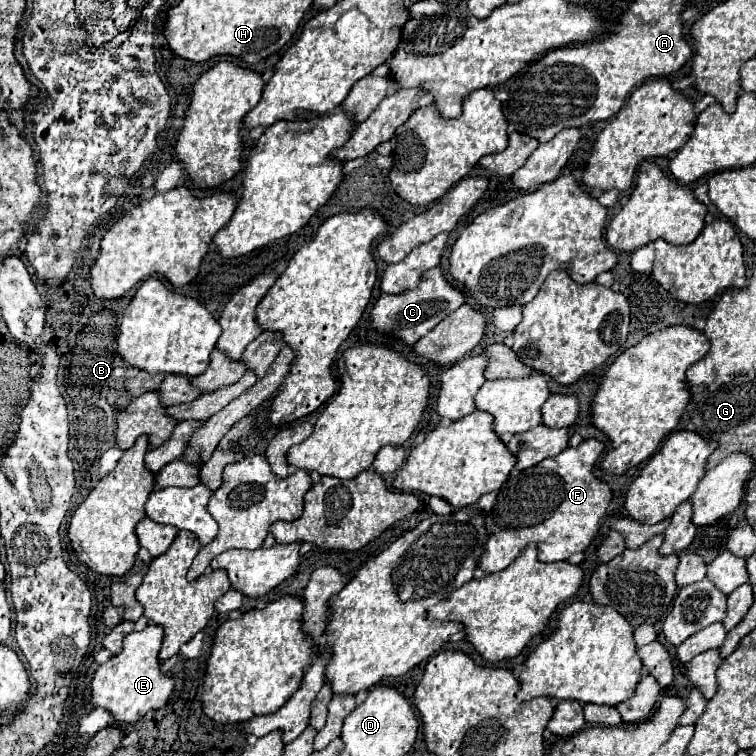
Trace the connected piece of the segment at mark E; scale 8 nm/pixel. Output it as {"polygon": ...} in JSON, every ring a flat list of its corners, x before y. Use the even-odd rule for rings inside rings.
{"polygon":[[149,624,141,632,131,632,123,640,123,650,101,664,93,674,91,696,93,704,113,712,117,722,135,722,149,710,163,708,175,692,175,678,161,670,159,644,163,642,163,628]]}

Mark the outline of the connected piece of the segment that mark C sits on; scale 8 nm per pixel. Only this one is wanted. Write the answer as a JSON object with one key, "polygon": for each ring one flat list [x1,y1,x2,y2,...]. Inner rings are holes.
{"polygon":[[437,266,423,274,421,284,415,290,407,290,395,296,381,294,381,298,375,302,371,310,371,326,407,344,415,344,421,336,431,332,445,316,455,312,463,302,465,302,465,292,459,286,453,286,445,278,443,270]]}

